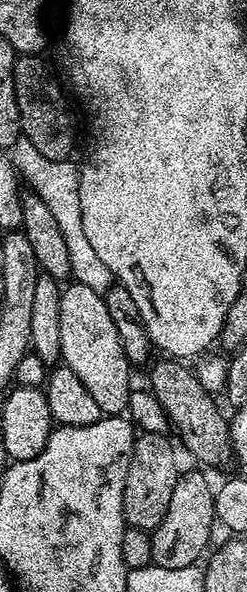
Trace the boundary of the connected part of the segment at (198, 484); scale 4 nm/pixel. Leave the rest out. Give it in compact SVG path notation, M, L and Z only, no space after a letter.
M195 469L188 470L185 474L183 471L177 477L174 493L170 495L170 504L166 508L166 516L162 516L162 524L158 524L155 530L151 531L152 560L155 565L162 568L195 566L209 549L208 541L212 538L212 526L217 525L214 508L216 496L213 483L208 483L208 478L204 475L207 473L203 469Z

